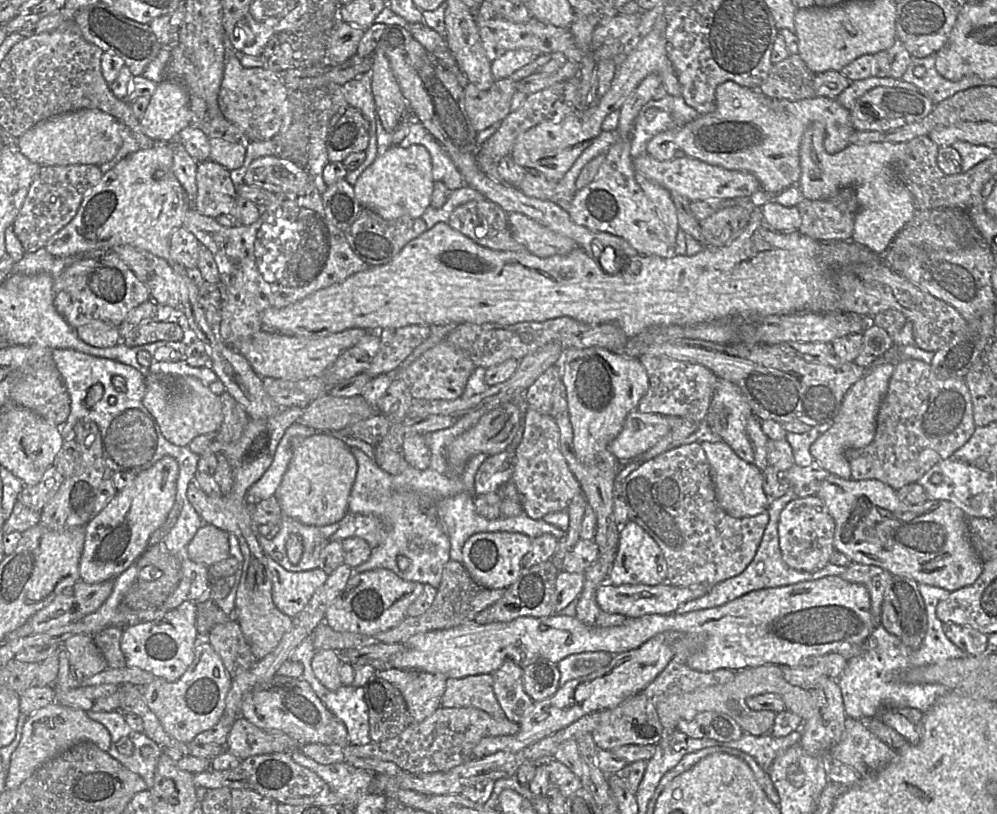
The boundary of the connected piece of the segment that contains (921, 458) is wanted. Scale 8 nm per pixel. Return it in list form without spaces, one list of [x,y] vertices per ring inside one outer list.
[[[921,360],[899,361],[877,413],[873,441],[865,447],[848,451],[850,479],[879,480],[897,491],[907,484],[917,482],[937,462],[950,457],[970,439],[975,428],[971,396],[963,378],[939,378],[930,364]]]

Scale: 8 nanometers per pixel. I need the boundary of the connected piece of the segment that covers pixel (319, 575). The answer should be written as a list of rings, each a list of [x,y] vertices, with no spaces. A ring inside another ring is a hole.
[[[266,553],[265,560],[272,576],[272,600],[282,613],[291,618],[303,610],[329,575],[321,568],[288,571]]]

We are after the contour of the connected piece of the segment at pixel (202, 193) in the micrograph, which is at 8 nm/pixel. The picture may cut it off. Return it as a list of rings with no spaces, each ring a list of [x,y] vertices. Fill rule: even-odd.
[[[207,160],[200,162],[196,174],[197,193],[191,203],[191,207],[197,210],[200,214],[216,218],[220,215],[230,216],[235,220],[234,226],[241,226],[240,211],[237,206],[237,187],[233,184],[230,171],[222,165]]]

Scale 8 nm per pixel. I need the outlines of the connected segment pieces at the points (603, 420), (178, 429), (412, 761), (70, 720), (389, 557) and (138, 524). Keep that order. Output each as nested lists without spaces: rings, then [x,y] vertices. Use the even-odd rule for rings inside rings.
[[[598,346],[567,349],[559,365],[566,389],[575,455],[584,464],[594,464],[597,454],[609,447],[624,430],[629,415],[647,393],[648,374],[639,358]]]
[[[154,374],[147,381],[142,403],[156,419],[163,436],[171,443],[186,446],[195,437],[216,432],[220,428],[223,421],[220,396],[199,378]]]
[[[439,707],[422,721],[410,725],[401,733],[384,740],[370,741],[364,745],[340,747],[336,744],[299,745],[300,752],[319,764],[346,761],[346,756],[373,758],[392,762],[402,771],[413,774],[447,771],[473,758],[473,751],[481,739],[488,736],[506,736],[518,733],[520,723],[504,718],[493,718],[474,707]]]
[[[55,701],[28,715],[21,731],[19,744],[10,758],[5,782],[6,790],[18,787],[42,765],[81,741],[90,741],[101,750],[107,751],[111,737],[107,728],[89,718],[84,710],[63,706]]]
[[[487,404],[463,417],[448,428],[426,434],[431,461],[427,468],[420,470],[408,467],[401,474],[391,475],[382,470],[375,460],[361,450],[352,447],[351,451],[357,461],[356,478],[349,497],[349,512],[352,514],[375,515],[382,518],[390,527],[387,538],[372,549],[367,561],[353,568],[354,573],[387,568],[408,581],[417,581],[438,587],[444,566],[451,560],[451,543],[449,536],[433,516],[434,509],[428,511],[415,504],[415,497],[410,492],[434,500],[435,505],[443,499],[453,497],[464,491],[462,480],[449,474],[447,464],[447,447],[458,436],[477,424],[479,419],[496,408]]]
[[[172,456],[162,457],[137,474],[132,484],[118,491],[106,507],[86,523],[84,548],[79,562],[80,580],[89,584],[111,580],[135,564],[147,550],[152,534],[166,522],[176,502],[178,476],[177,460]]]

